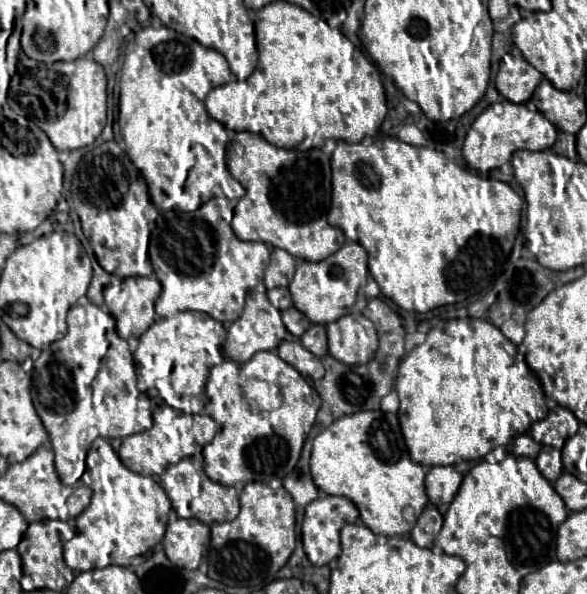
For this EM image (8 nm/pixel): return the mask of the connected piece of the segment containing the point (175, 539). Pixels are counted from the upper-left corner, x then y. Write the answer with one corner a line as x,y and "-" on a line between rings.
177,519
167,525
165,555
179,569
197,569
209,548
210,527
197,519

